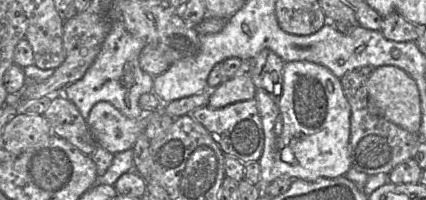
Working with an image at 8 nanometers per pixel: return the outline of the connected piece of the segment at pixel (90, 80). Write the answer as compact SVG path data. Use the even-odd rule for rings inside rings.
M122 20L114 22L102 49L83 78L69 84L62 93L72 101L85 120L93 106L100 101L110 102L129 118L139 118L144 113L139 99L144 93L153 92L154 77L142 70L139 63L140 53L146 42L131 34Z

